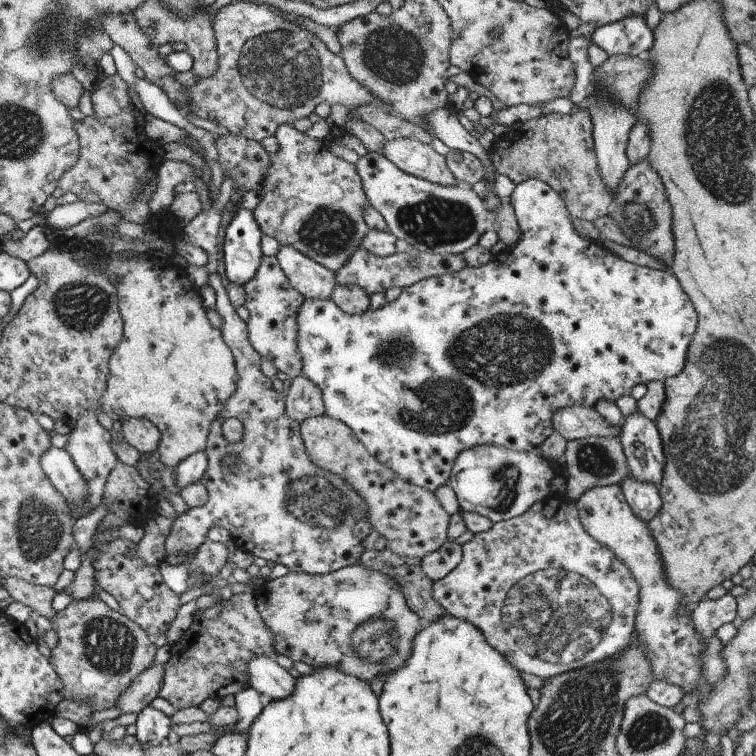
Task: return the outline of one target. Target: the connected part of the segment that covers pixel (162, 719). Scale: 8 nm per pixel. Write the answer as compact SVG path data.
M147 705L137 713L135 725L135 738L138 744L151 744L157 746L165 742L172 722L160 710Z

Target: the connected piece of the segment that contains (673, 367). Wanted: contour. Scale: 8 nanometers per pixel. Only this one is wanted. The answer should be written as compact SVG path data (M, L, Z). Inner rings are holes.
M529 178L528 180L518 183L509 196L509 202L518 228L521 230L521 238L516 243L515 247L509 247L504 252L497 254L497 256L493 256L487 264L483 264L483 266L479 266L479 268L463 267L447 274L426 278L425 280L421 280L421 282L416 282L411 286L407 286L407 288L402 288L397 298L391 302L387 302L384 306L375 310L367 308L367 310L361 312L361 314L345 314L335 306L335 303L330 298L325 298L323 300L304 299L295 316L295 346L297 346L297 352L299 353L301 372L304 377L307 377L313 382L313 384L317 385L317 388L319 388L323 400L324 414L327 414L329 418L339 420L339 422L351 428L356 439L363 444L363 448L365 448L365 450L367 450L367 452L371 454L379 464L383 464L383 466L389 468L391 472L396 472L401 480L405 480L405 482L409 482L409 484L413 484L413 486L417 486L417 488L423 488L423 490L427 490L427 492L433 493L439 488L439 486L446 484L447 479L449 478L449 472L451 472L451 466L453 466L453 462L455 462L455 458L457 458L459 452L463 452L468 448L473 448L473 446L490 444L500 445L509 448L511 451L534 452L543 443L543 440L546 440L552 433L554 433L550 426L550 417L554 411L571 405L580 405L591 408L595 405L595 402L598 402L599 400L614 402L620 396L630 395L631 388L637 384L643 384L646 386L652 381L663 382L666 381L667 378L678 376L683 369L688 345L696 330L697 316L695 310L690 305L688 297L680 288L678 281L669 271L658 266L643 267L635 265L634 263L629 263L628 261L613 255L610 251L605 250L599 242L579 236L572 226L573 219L566 212L561 198L545 182Z

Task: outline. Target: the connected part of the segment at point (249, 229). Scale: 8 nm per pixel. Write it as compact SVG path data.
M239 206L232 209L233 216L223 230L224 274L228 282L243 286L255 276L262 252L261 231L253 220L253 214Z

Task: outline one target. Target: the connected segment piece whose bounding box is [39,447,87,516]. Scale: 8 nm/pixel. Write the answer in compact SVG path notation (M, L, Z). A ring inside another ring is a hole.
M56 447L49 448L47 452L43 452L43 456L39 456L39 466L65 502L73 504L86 516L83 502L87 498L87 486L67 451Z

